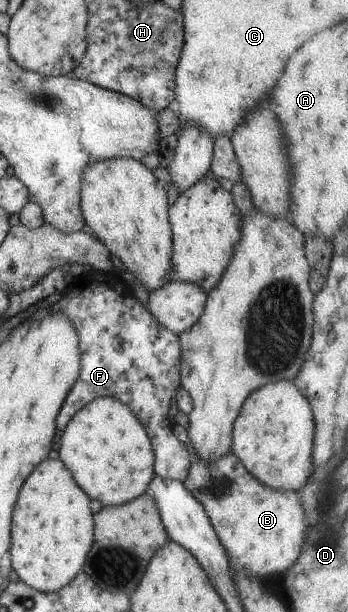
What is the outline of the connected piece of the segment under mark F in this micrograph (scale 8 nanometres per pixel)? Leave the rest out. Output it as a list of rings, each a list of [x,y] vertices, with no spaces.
[[[91,270],[77,276],[49,311],[67,317],[77,333],[79,349],[79,372],[59,409],[55,421],[57,429],[62,432],[71,417],[93,399],[113,397],[127,405],[145,429],[154,455],[154,475],[182,482],[187,477],[191,461],[186,445],[173,436],[167,418],[171,397],[180,386],[178,335],[164,329],[148,309],[127,293],[117,273]]]

